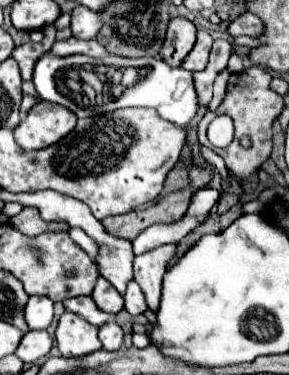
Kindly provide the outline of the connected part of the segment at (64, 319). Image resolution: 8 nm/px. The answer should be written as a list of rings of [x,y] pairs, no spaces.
[[[65,311],[55,329],[55,341],[63,357],[83,357],[101,349],[101,341],[97,339],[97,327]]]

